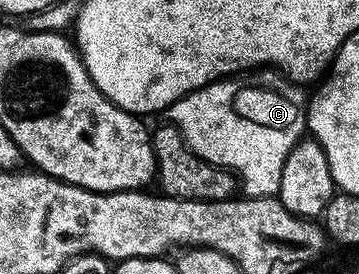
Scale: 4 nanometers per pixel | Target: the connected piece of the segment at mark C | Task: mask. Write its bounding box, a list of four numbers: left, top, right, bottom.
[166,69,306,199]

